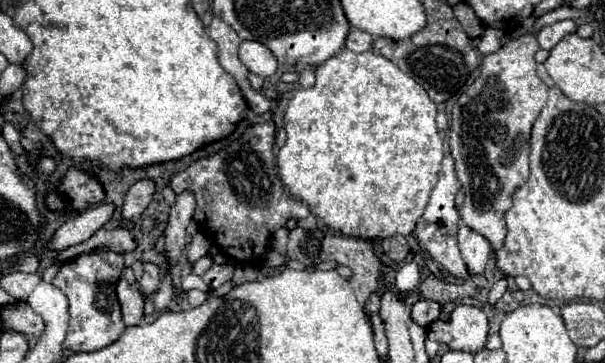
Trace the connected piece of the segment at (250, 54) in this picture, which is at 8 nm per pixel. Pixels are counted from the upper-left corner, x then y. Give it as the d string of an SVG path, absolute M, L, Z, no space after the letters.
M242 41L238 55L240 55L240 61L248 67L248 71L260 77L270 77L276 73L278 65L272 51L258 41Z

